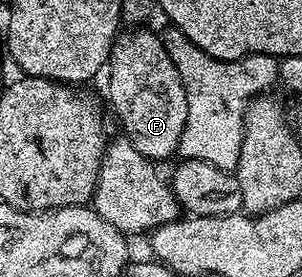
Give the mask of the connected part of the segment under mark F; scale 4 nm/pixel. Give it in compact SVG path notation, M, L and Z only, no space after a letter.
M129 29L124 33L118 34L117 39L113 42L113 48L109 54L107 64L107 75L109 71L109 103L113 106L113 111L117 114L117 119L121 122L124 138L131 141L131 145L135 145L135 149L139 149L139 153L143 153L143 157L150 161L158 161L157 159L174 158L177 155L177 146L181 143L181 133L185 128L187 121L187 93L183 89L183 81L179 77L179 69L175 69L175 65L171 61L171 57L165 48L164 38L160 34L156 35L153 29Z

